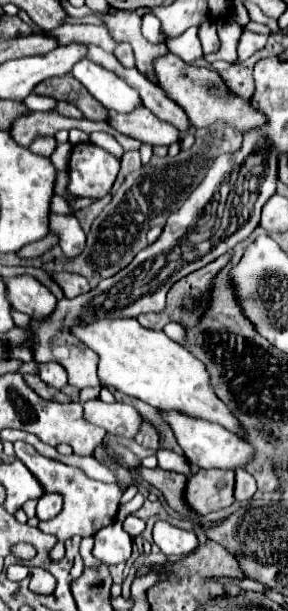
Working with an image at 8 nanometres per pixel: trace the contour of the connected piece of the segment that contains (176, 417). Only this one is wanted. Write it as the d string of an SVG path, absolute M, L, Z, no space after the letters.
M161 412L161 414L171 424L173 432L177 436L177 442L183 448L183 454L191 466L237 470L237 468L245 468L249 464L249 460L253 460L253 446L249 446L245 440L237 438L233 432L229 432L221 424L197 420L197 418L179 414L179 412Z

